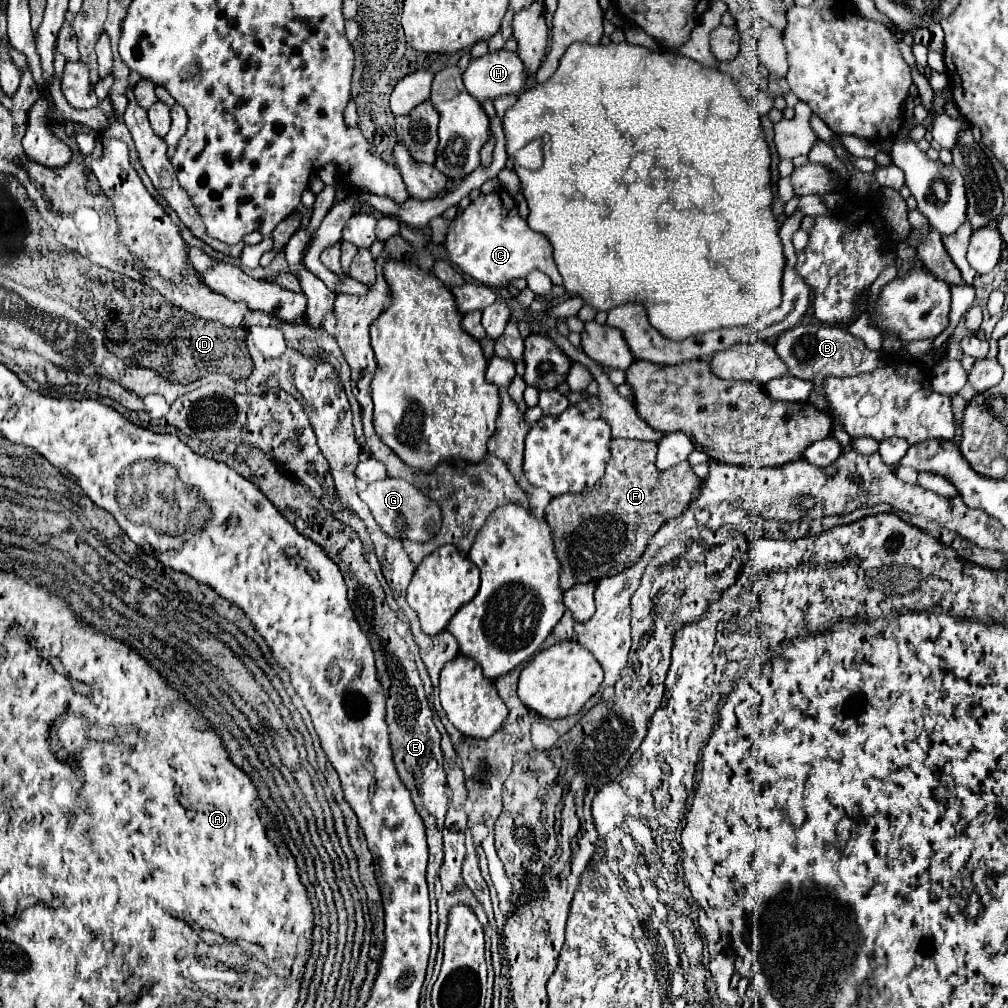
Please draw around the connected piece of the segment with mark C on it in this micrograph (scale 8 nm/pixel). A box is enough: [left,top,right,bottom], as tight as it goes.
[446,190,562,288]

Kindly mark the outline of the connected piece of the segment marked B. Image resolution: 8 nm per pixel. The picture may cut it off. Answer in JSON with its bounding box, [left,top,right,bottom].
[776,324,882,382]

